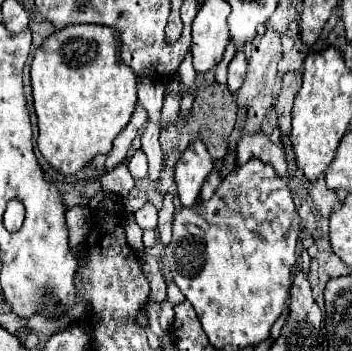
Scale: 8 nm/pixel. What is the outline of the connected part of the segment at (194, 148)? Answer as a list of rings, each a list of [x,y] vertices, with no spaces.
[[[200,139],[192,141],[188,145],[188,149],[182,153],[182,157],[178,159],[176,169],[174,169],[178,197],[184,207],[194,205],[194,201],[200,195],[202,183],[212,169],[214,169],[214,161],[212,161],[206,145]]]

